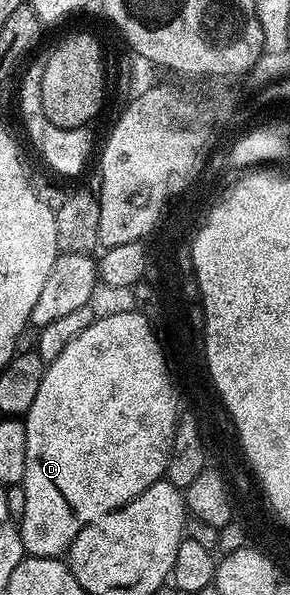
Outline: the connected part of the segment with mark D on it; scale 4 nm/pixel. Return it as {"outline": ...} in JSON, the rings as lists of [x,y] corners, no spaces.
{"outline":[[[128,309],[121,310],[118,314],[105,314],[102,318],[101,315],[94,317],[93,323],[83,328],[83,332],[79,332],[79,336],[75,336],[75,340],[71,340],[71,344],[67,344],[67,348],[63,348],[63,352],[59,352],[59,356],[55,356],[55,360],[46,365],[43,384],[39,384],[39,393],[31,403],[31,408],[23,415],[27,428],[27,472],[23,483],[27,504],[19,520],[19,529],[21,543],[30,558],[61,558],[84,526],[99,520],[99,516],[107,516],[107,512],[126,506],[132,498],[151,488],[151,484],[166,477],[178,419],[173,408],[173,390],[169,388],[169,378],[166,378],[166,361],[163,360],[166,350],[157,338],[157,331],[148,317],[136,309]]]}

